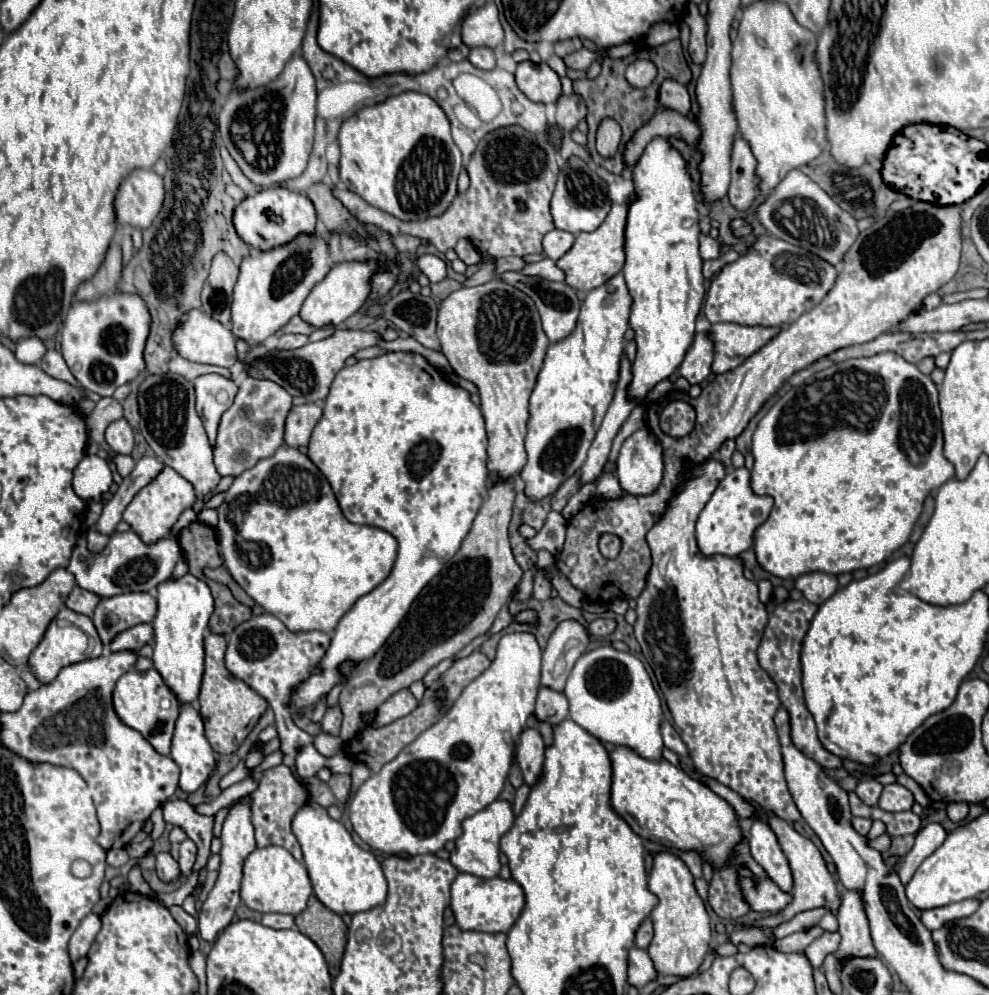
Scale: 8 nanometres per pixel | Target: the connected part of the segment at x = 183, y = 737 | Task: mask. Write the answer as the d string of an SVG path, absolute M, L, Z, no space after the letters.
M183 704L175 722L171 758L181 768L179 788L187 794L199 790L215 768L213 750L203 734L203 720L193 704Z

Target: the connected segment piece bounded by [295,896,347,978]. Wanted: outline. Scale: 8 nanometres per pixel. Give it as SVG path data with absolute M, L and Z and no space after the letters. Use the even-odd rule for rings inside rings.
M311 896L307 908L299 916L295 916L295 924L321 948L329 964L329 972L335 978L339 974L341 958L347 944L347 926L341 916L325 908L315 896Z

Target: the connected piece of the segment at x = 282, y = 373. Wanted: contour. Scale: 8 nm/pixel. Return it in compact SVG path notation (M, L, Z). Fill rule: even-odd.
M335 330L331 336L327 336L325 340L319 342L309 342L303 348L291 350L291 352L279 352L279 350L267 350L263 344L261 346L253 346L253 350L247 352L247 360L253 360L251 370L253 372L261 372L255 374L257 380L271 380L277 382L281 388L285 388L291 396L305 396L307 402L319 402L327 398L329 386L335 378L335 374L345 366L345 360L349 356L353 356L357 350L361 348L369 348L369 346L379 346L385 350L411 350L411 352L419 352L423 354L435 368L439 368L441 372L445 372L447 376L457 376L453 372L453 368L449 366L447 358L441 352L435 350L427 350L423 348L415 338L395 338L391 342L383 340L381 334L377 332L369 332L369 330ZM261 362L261 366L257 366Z

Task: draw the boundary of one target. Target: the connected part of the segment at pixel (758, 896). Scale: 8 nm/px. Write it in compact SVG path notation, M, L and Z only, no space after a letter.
M739 878L739 886L745 900L757 912L781 912L785 902L791 902L791 894L783 892L773 880L753 882L751 878Z

